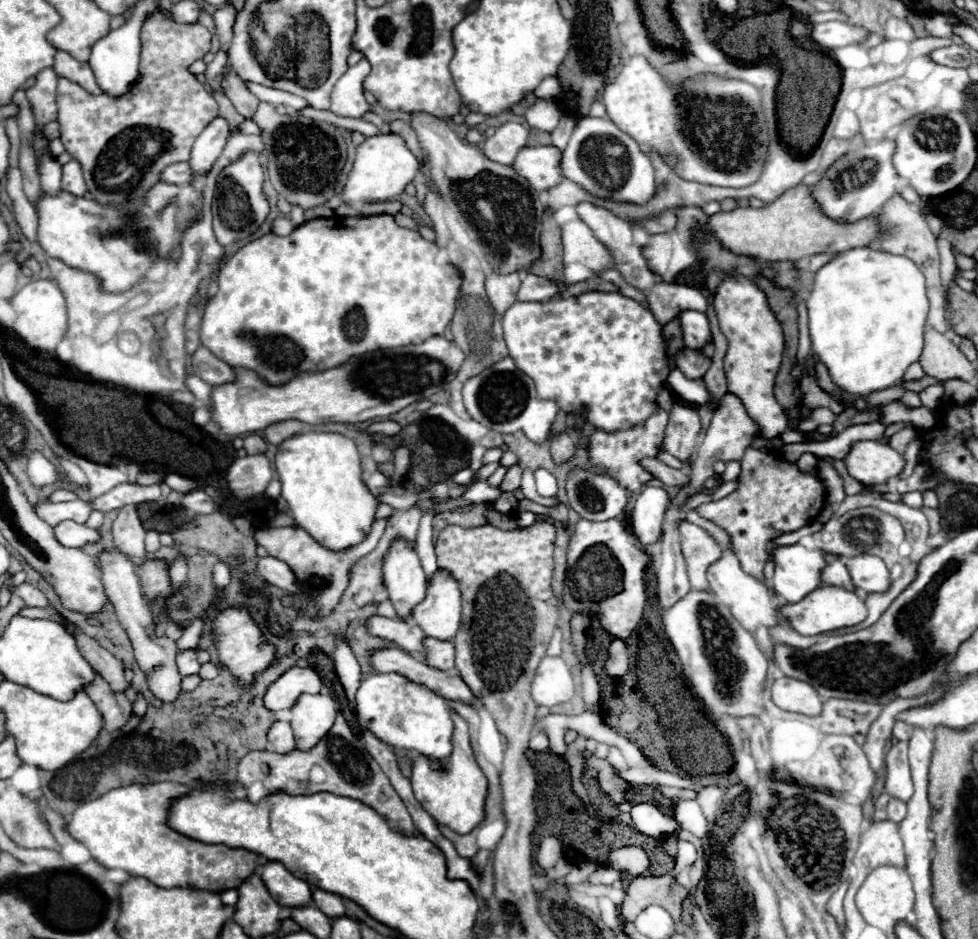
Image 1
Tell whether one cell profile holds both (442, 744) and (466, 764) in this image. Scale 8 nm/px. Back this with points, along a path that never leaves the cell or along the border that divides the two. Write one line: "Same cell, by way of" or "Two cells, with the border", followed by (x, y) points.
Two cells, with the border (410, 758), (411, 754), (416, 752), (428, 759), (435, 770), (442, 772), (447, 769), (448, 759), (453, 751), (454, 711)

